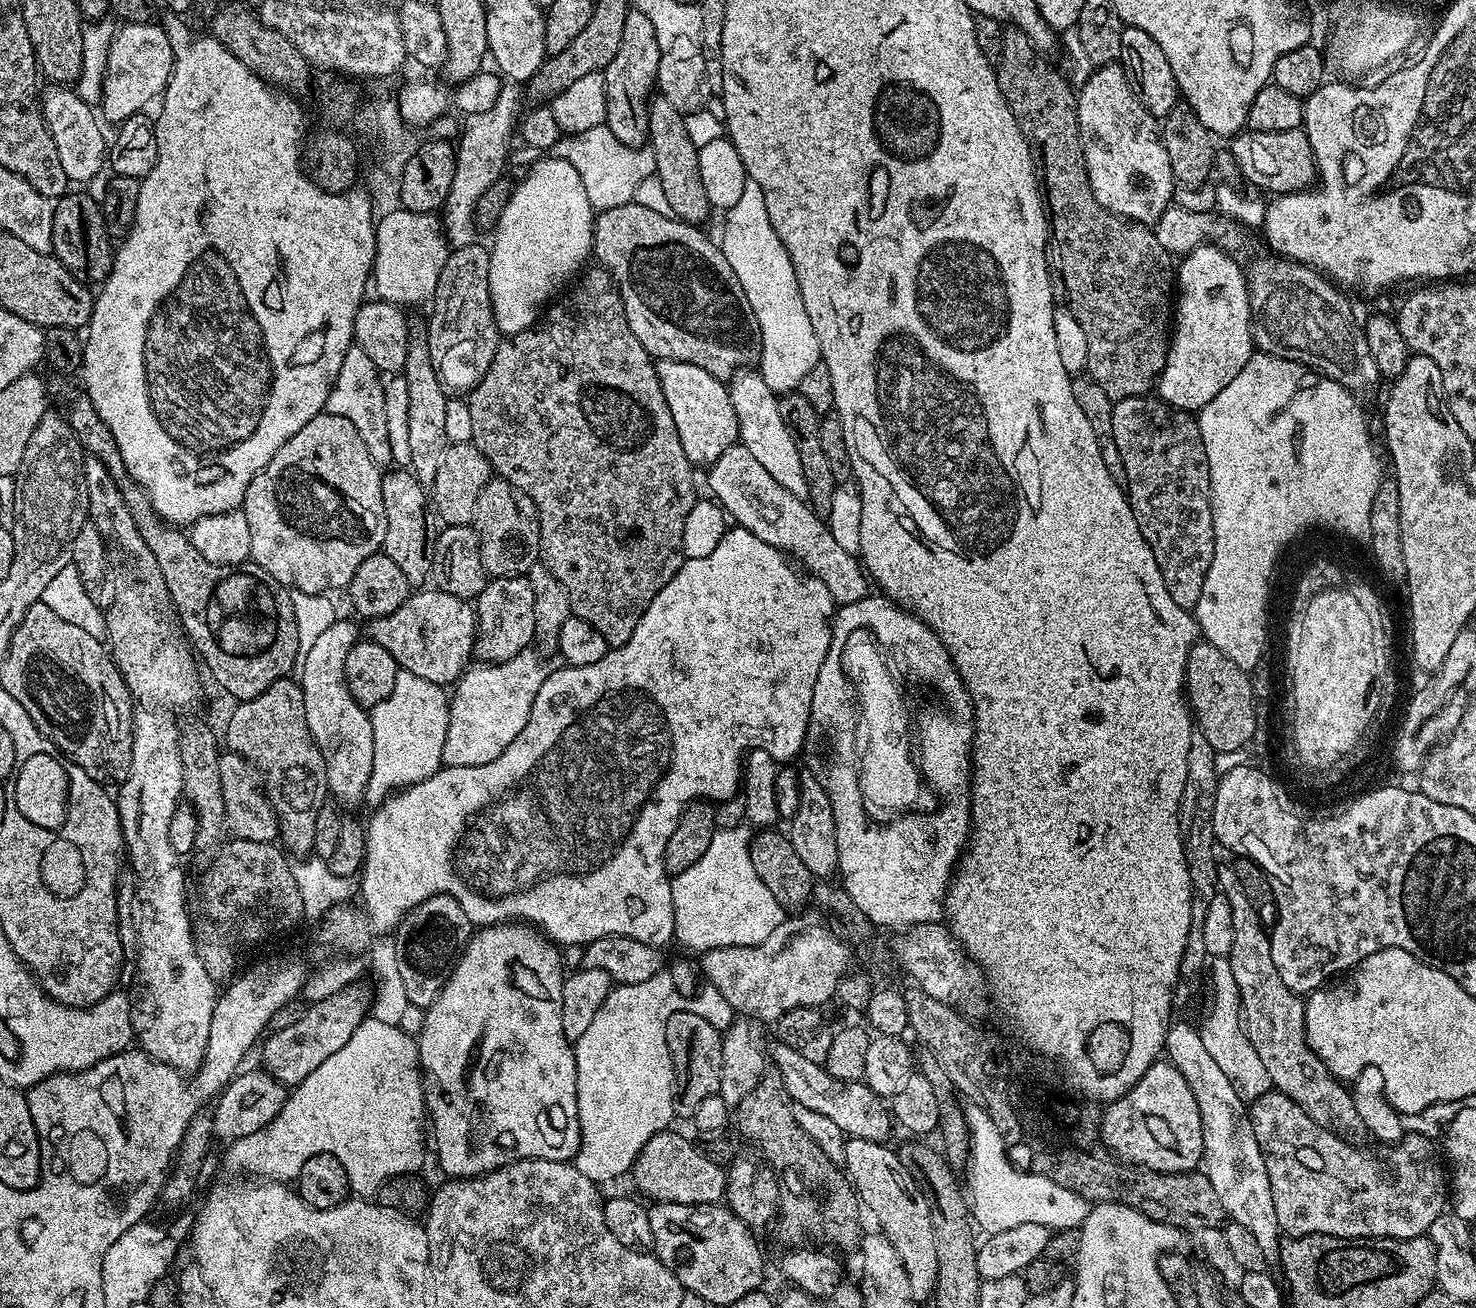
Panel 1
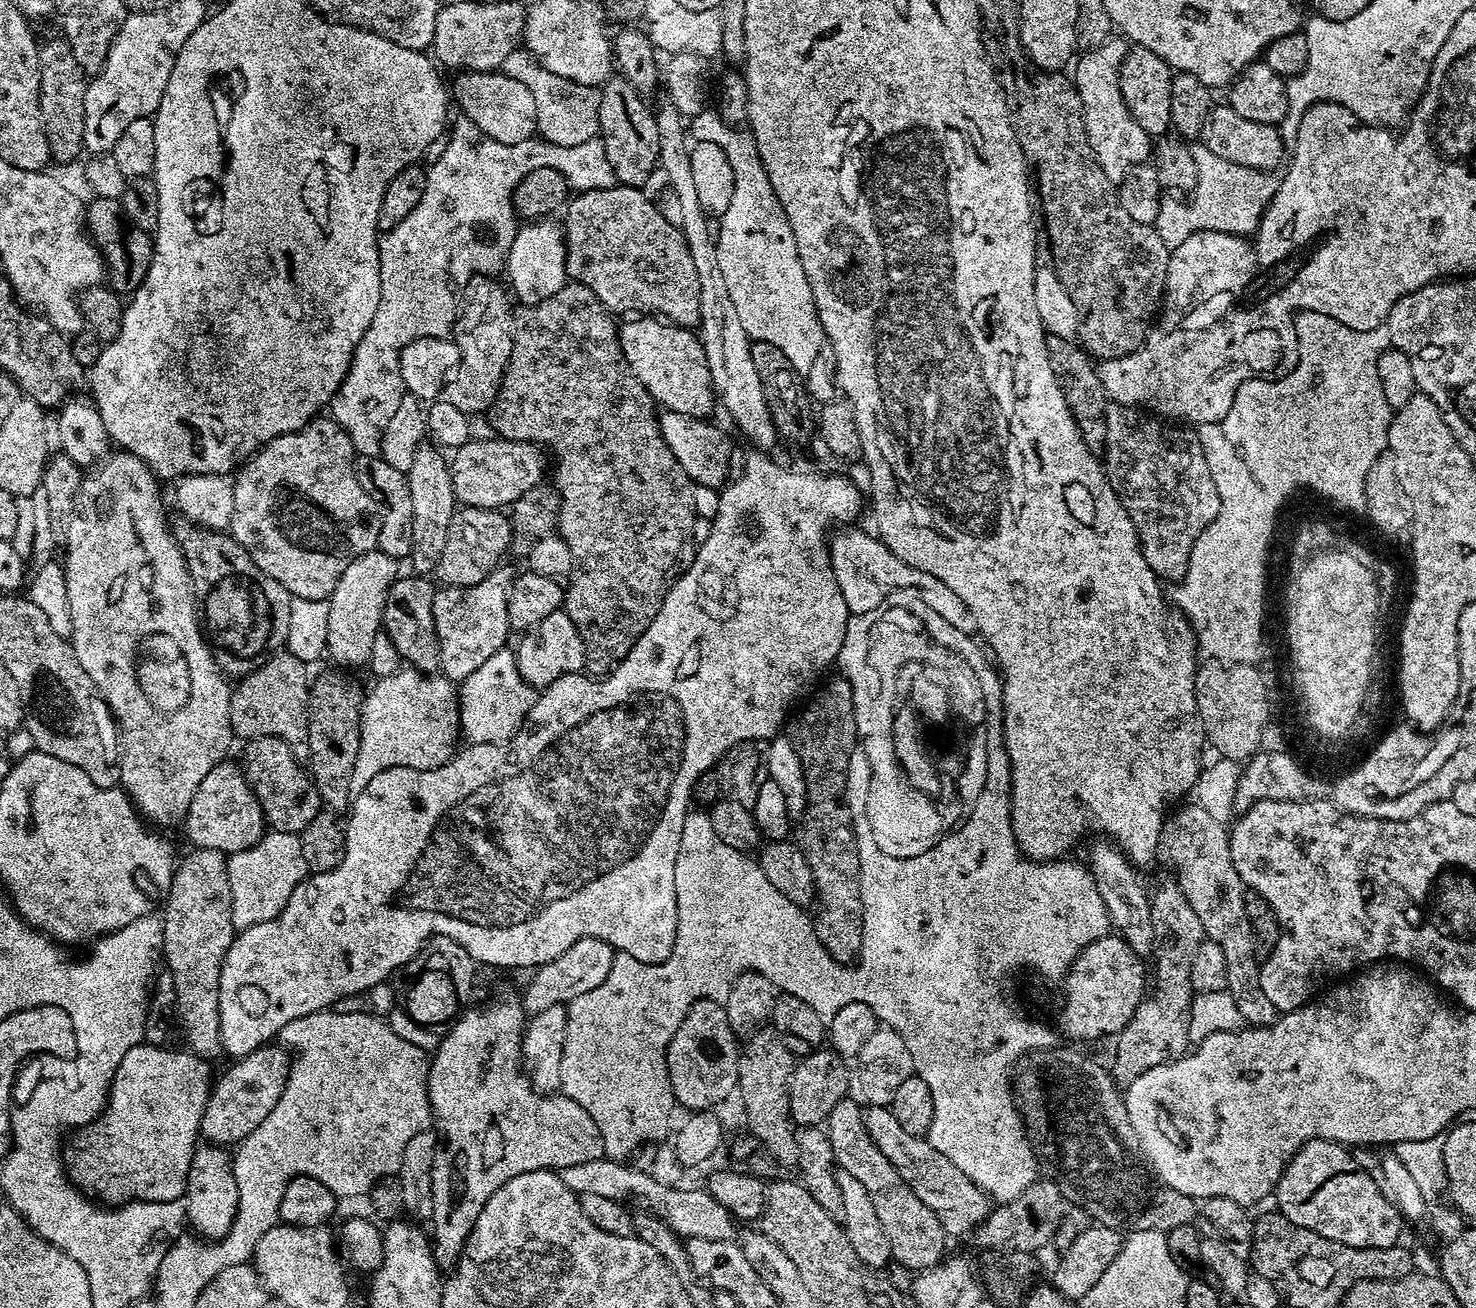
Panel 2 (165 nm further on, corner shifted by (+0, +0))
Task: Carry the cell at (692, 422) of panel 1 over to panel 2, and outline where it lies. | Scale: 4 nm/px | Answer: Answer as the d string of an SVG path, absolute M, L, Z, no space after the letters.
M647 314L639 318L628 318L625 324L619 325L620 345L624 361L630 366L632 373L642 382L642 386L652 396L653 401L661 409L677 412L697 418L711 417L712 404L714 408L714 389L710 378L710 366L706 362L706 350L695 331L680 328L676 324L669 324L660 318L653 318Z

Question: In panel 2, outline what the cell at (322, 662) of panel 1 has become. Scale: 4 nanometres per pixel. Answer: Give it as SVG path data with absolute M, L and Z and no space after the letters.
M373 550L354 558L350 566L338 578L338 586L334 586L327 602L330 606L330 622L326 622L326 656L332 659L337 669L363 669L370 658L370 650L374 647L374 638L381 635L384 618L384 603L393 582L398 578L396 572L397 557Z

